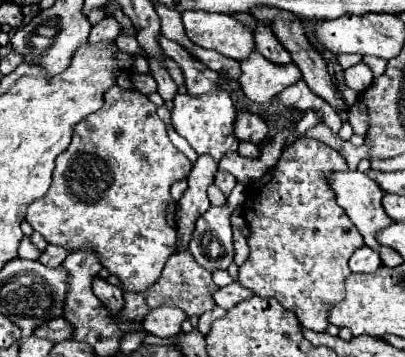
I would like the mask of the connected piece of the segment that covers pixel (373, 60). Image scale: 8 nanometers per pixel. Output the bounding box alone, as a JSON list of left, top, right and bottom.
[362,56,387,79]

